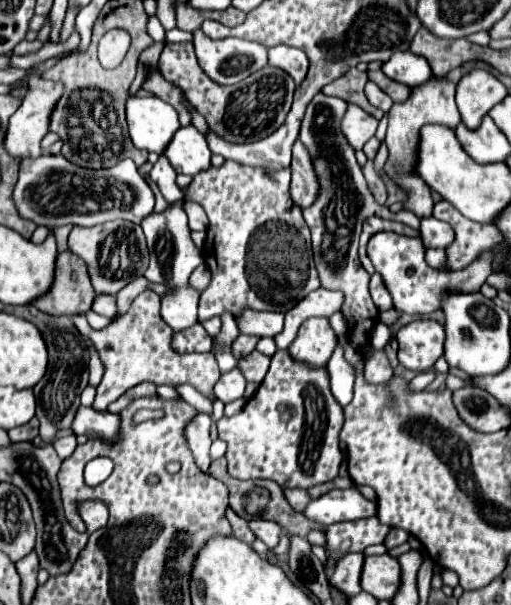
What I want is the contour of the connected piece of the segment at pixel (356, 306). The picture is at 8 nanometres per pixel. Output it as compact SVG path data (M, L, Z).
M317 93L315 99L309 103L299 139L309 149L313 157L313 165L319 177L319 197L317 201L303 211L303 219L307 227L311 229L313 239L313 255L315 255L315 267L319 273L319 281L323 289L341 291L345 295L341 313L347 319L347 339L355 347L357 353L365 355L364 377L367 382L373 384L387 383L393 377L393 369L389 365L389 359L385 351L373 351L369 353L369 335L375 327L375 321L379 319L379 311L371 301L369 295L369 273L361 267L357 257L357 245L361 235L363 219L371 215L389 217L395 219L387 207L377 205L371 191L367 189L365 177L361 173L361 167L355 159L355 151L339 131L339 123L345 115L347 103L339 97L327 97L323 93Z

